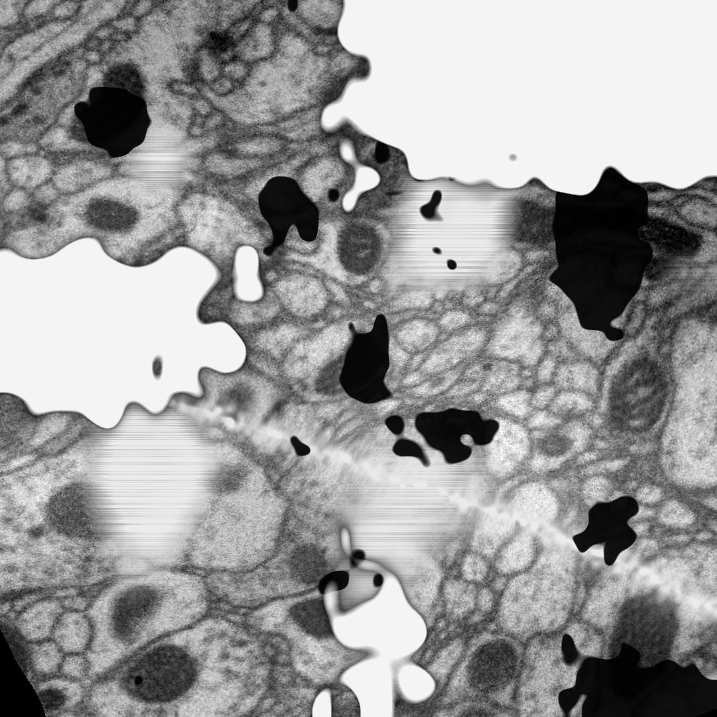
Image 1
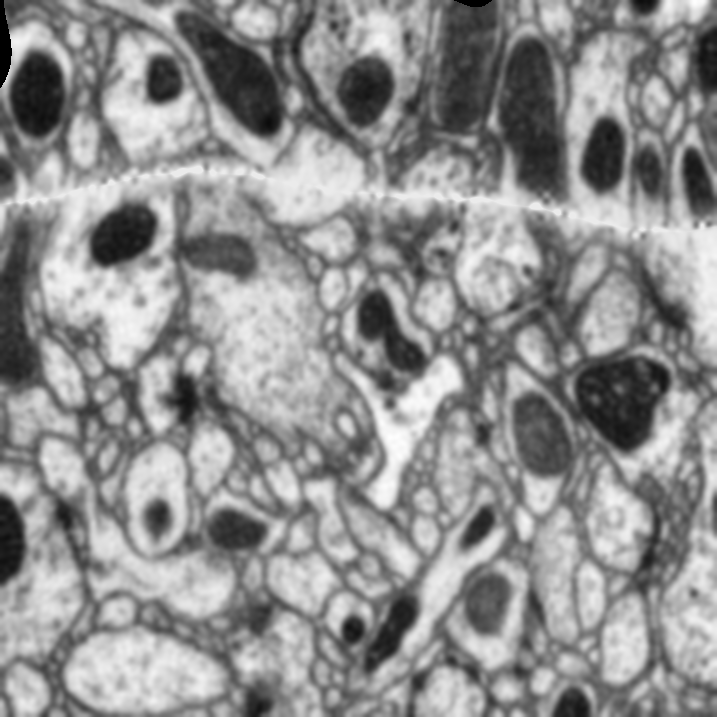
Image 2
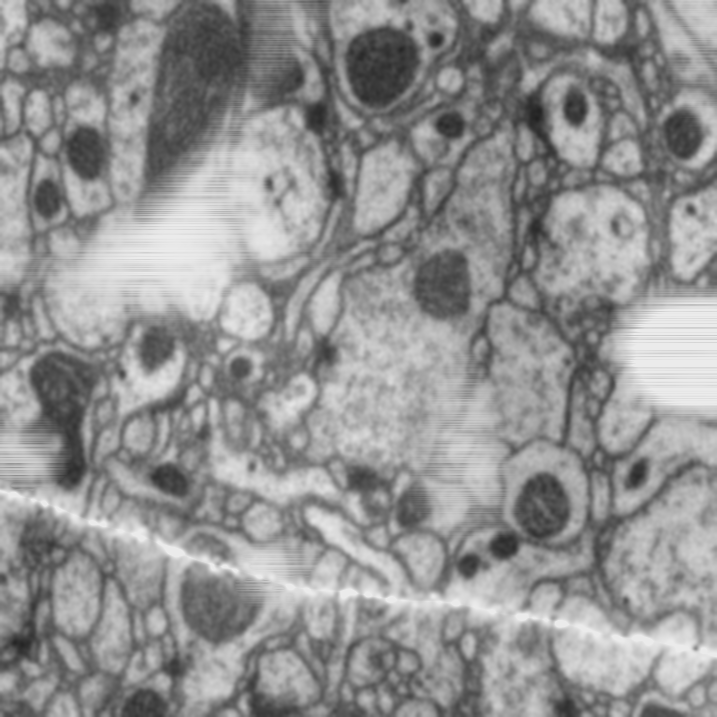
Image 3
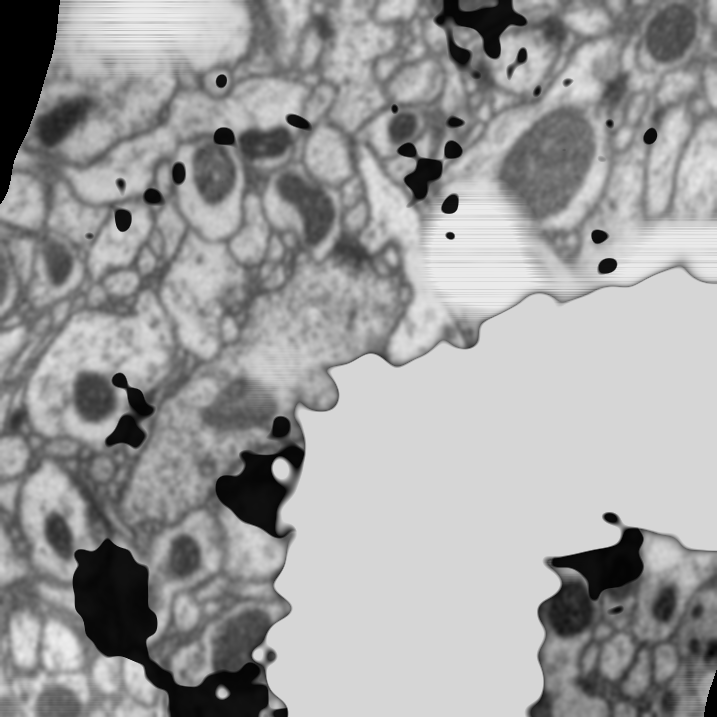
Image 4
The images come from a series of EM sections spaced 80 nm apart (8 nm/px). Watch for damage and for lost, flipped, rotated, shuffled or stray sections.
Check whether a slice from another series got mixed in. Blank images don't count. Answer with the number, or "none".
none

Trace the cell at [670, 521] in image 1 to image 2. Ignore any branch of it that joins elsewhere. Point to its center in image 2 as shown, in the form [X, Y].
[118, 612]

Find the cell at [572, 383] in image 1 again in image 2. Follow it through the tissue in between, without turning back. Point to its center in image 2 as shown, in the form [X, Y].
[302, 537]

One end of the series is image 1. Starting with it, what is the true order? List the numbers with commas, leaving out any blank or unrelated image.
1, 2, 4, 3

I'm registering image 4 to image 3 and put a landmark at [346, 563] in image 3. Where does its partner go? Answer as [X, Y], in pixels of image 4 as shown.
[395, 168]

